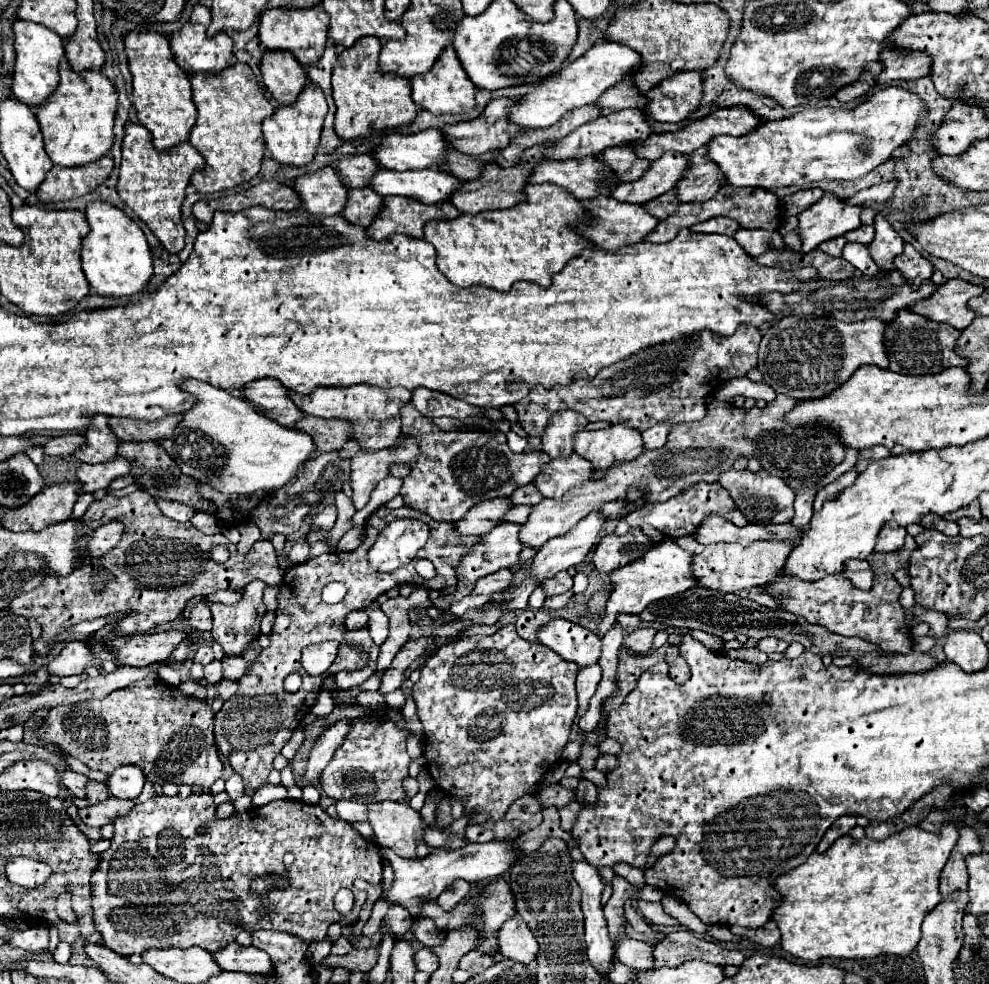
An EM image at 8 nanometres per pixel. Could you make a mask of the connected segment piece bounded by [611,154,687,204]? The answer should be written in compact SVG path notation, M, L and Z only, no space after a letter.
M663 154L659 160L651 162L647 174L635 182L621 182L611 190L611 196L619 202L645 204L667 190L675 188L687 168L687 158L683 154Z

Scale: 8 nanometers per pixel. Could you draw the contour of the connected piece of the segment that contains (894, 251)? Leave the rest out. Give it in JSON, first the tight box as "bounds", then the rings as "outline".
{"bounds":[869,214,903,270],"outline":[[[877,214],[875,218],[875,240],[869,244],[869,254],[879,262],[879,270],[893,270],[893,258],[903,252],[903,240],[891,228],[891,224]]]}

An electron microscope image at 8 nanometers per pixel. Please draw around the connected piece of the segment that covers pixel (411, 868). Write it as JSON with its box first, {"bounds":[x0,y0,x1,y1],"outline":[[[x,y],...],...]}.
{"bounds":[381,840,517,946],"outline":[[[495,840],[487,842],[487,844],[467,844],[465,848],[451,850],[451,852],[435,848],[435,852],[423,860],[407,860],[407,858],[395,856],[391,850],[387,850],[387,852],[389,852],[387,860],[393,868],[393,884],[389,890],[385,890],[381,894],[381,898],[387,900],[389,904],[397,904],[397,906],[403,906],[409,910],[409,914],[415,920],[413,934],[423,946],[439,946],[439,944],[443,944],[443,938],[445,938],[445,932],[437,930],[437,926],[421,912],[423,902],[435,900],[443,892],[443,888],[449,882],[453,882],[455,878],[463,878],[471,884],[499,878],[517,860],[517,852],[511,848],[511,842],[495,842]]]}

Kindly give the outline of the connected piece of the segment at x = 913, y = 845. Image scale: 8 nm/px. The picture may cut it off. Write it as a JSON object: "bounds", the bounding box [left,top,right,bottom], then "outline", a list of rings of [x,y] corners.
{"bounds":[771,824,959,962],"outline":[[[945,824],[941,834],[931,834],[921,828],[905,828],[903,832],[897,832],[885,840],[871,840],[871,838],[855,840],[851,836],[841,836],[839,840],[833,842],[833,846],[827,852],[823,852],[823,854],[813,852],[801,866],[789,870],[787,874],[783,874],[775,880],[775,890],[779,890],[779,906],[775,908],[775,914],[771,918],[777,922],[777,926],[781,930],[781,948],[785,952],[789,952],[791,956],[797,956],[797,958],[803,958],[809,962],[815,962],[821,958],[873,959],[879,955],[907,956],[919,944],[919,936],[921,936],[919,926],[921,926],[923,918],[943,900],[943,896],[939,892],[939,874],[947,862],[949,852],[953,850],[957,838],[959,838],[957,826]]]}

